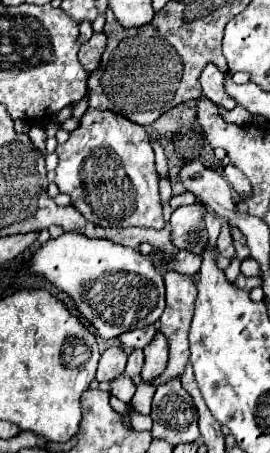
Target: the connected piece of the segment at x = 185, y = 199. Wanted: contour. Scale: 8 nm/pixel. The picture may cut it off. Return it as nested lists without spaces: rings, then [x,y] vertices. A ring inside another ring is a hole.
[[[187,191],[183,194],[180,194],[176,197],[172,197],[170,199],[170,207],[172,210],[176,210],[176,208],[183,206],[183,205],[190,205],[196,202],[196,196],[192,194],[191,192]]]

